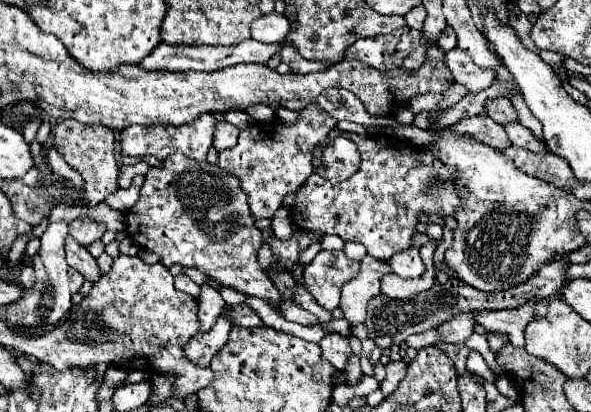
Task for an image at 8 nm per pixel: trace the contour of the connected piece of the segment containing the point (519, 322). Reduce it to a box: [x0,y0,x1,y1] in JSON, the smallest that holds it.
[475,301,535,347]

